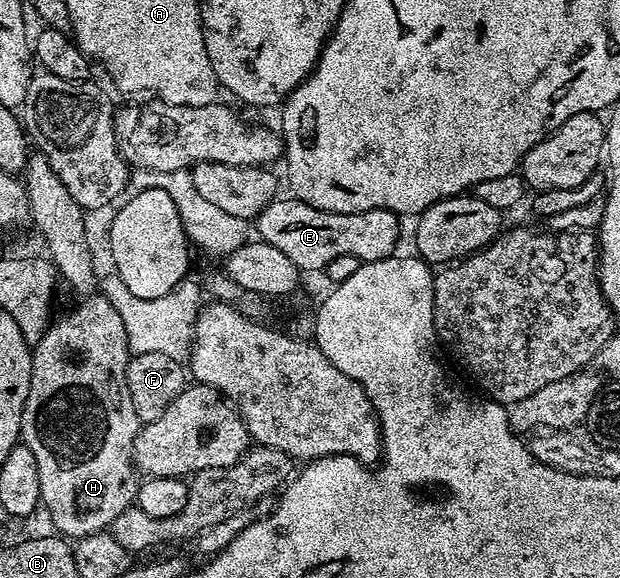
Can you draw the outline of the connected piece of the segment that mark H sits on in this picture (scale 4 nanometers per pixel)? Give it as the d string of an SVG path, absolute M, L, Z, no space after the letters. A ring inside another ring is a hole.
M102 294L87 296L72 312L67 312L47 329L31 354L29 398L21 414L21 443L37 458L37 478L41 478L42 507L47 507L51 524L64 538L80 538L106 532L122 512L136 503L140 477L133 463L135 439L141 422L129 398L127 364L133 355L127 347L125 322Z

